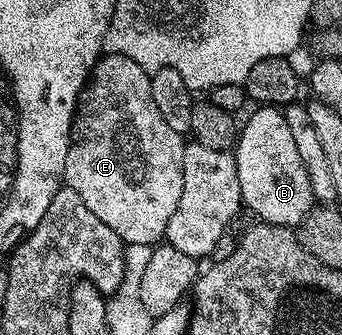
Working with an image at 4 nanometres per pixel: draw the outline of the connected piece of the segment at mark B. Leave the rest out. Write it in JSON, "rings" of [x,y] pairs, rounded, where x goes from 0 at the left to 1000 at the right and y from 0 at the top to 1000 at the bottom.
{"rings":[[[769,313],[722,355],[722,370],[708,370],[693,403],[693,424],[681,442],[687,490],[693,493],[693,534],[705,540],[708,615],[722,618],[749,645],[749,657],[822,672],[854,684],[895,654],[915,627],[921,591],[915,564],[904,552],[904,516],[892,516],[892,490],[868,457],[868,433],[857,424],[857,397],[845,397],[845,373],[833,361],[825,328],[804,313]]]}

